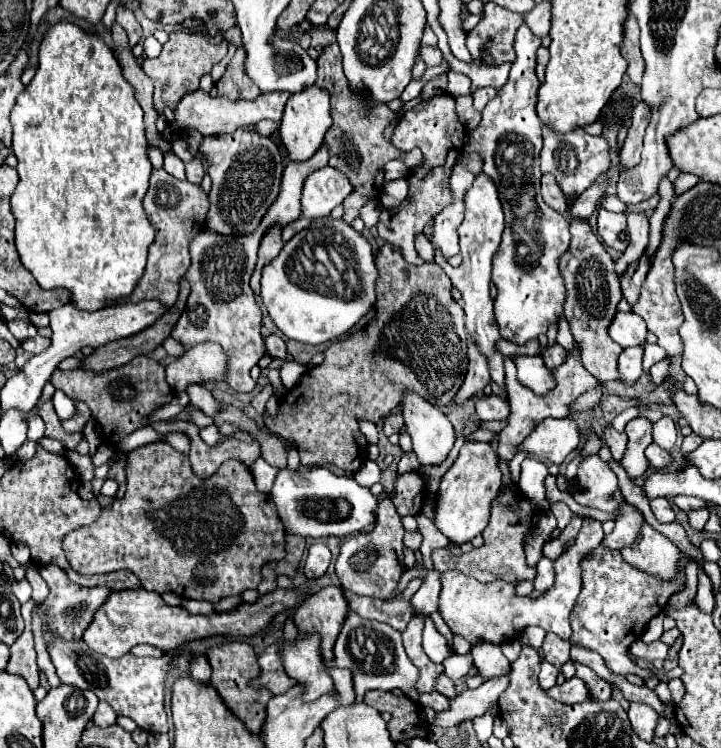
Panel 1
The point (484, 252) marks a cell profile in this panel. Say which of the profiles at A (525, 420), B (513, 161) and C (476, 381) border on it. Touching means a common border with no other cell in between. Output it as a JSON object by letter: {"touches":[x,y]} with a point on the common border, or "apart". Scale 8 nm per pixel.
{"A":{"touches":[504,373]},"B":{"touches":[503,220]},"C":{"touches":[482,354]}}

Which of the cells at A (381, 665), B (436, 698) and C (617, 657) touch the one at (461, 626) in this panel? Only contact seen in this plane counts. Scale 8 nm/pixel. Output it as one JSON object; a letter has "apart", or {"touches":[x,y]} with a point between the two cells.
{"A":"apart","B":"apart","C":{"touches":[580,589]}}

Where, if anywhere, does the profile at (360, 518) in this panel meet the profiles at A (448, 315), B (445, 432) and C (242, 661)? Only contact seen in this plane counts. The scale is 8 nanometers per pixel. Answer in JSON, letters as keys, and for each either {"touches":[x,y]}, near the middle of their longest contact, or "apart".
{"A":{"touches":[312,466]},"B":"apart","C":"apart"}

